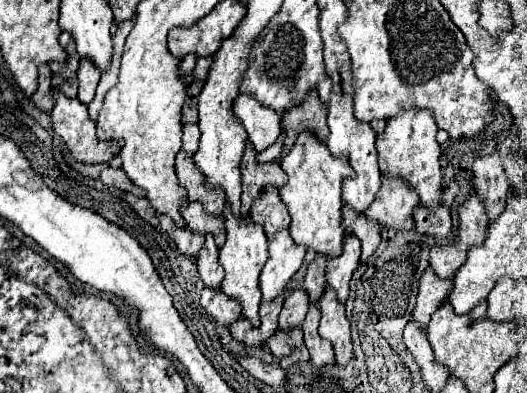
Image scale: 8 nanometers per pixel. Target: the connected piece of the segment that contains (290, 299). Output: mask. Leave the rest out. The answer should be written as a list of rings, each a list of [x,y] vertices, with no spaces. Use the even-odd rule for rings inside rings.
[[[303,288],[297,290],[289,290],[285,296],[285,304],[283,310],[279,314],[279,328],[289,330],[293,326],[299,326],[307,314],[309,308],[309,296]]]

